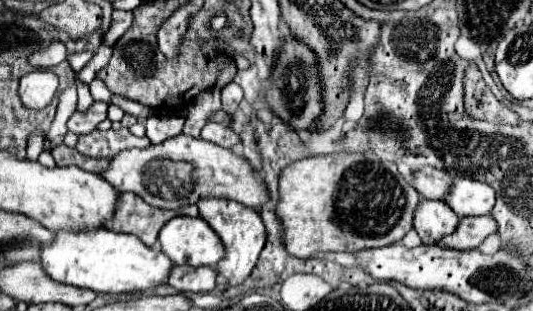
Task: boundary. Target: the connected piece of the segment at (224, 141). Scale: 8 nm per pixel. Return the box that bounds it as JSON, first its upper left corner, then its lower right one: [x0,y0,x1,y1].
[201,122,241,148]

